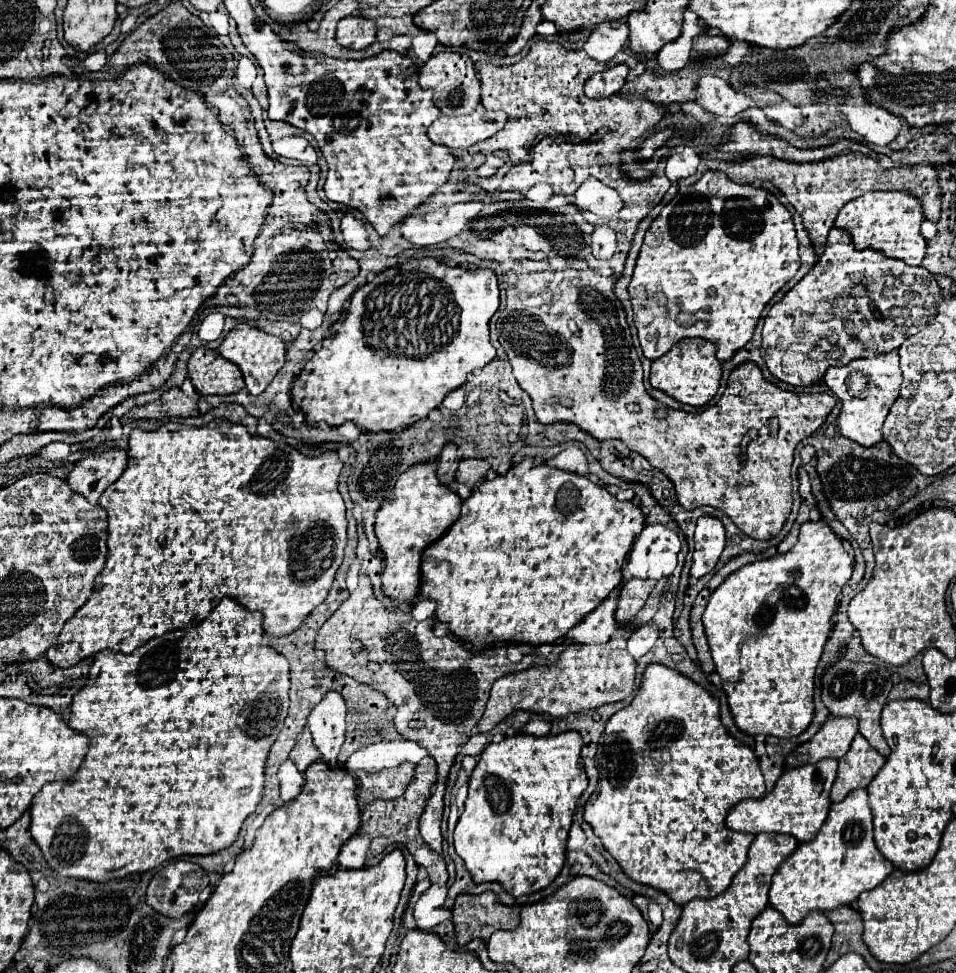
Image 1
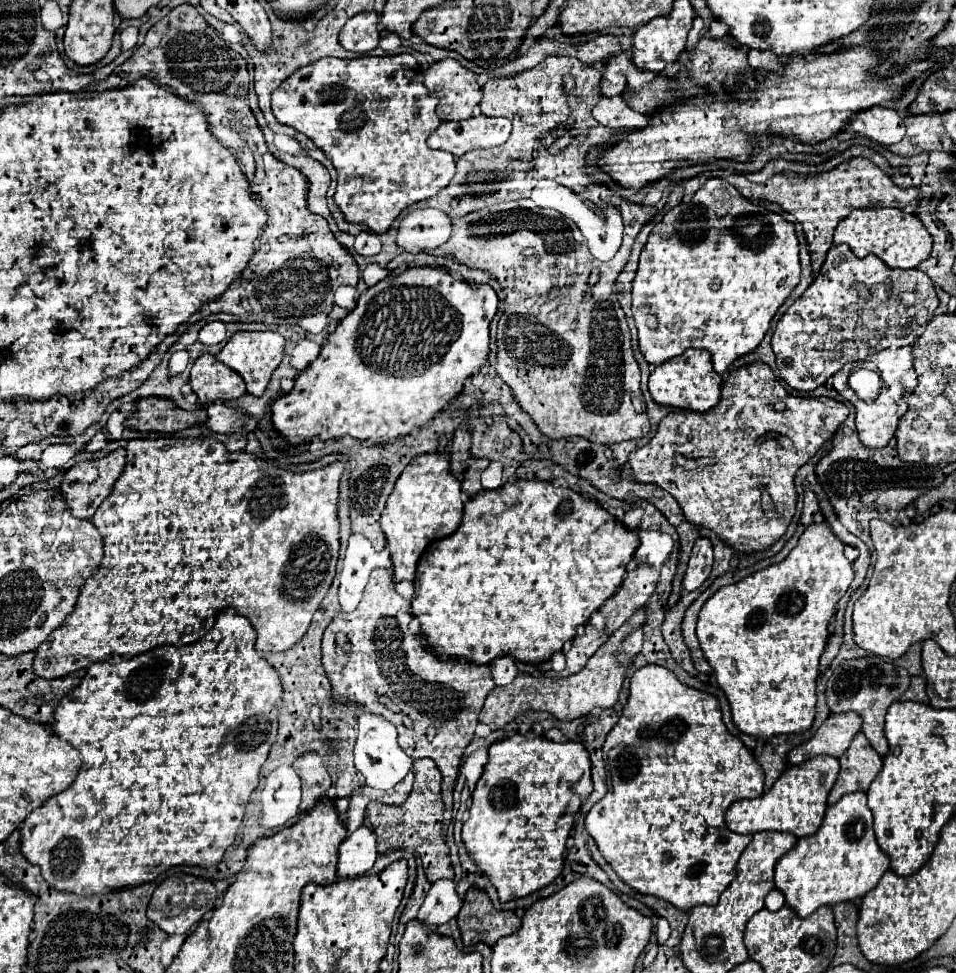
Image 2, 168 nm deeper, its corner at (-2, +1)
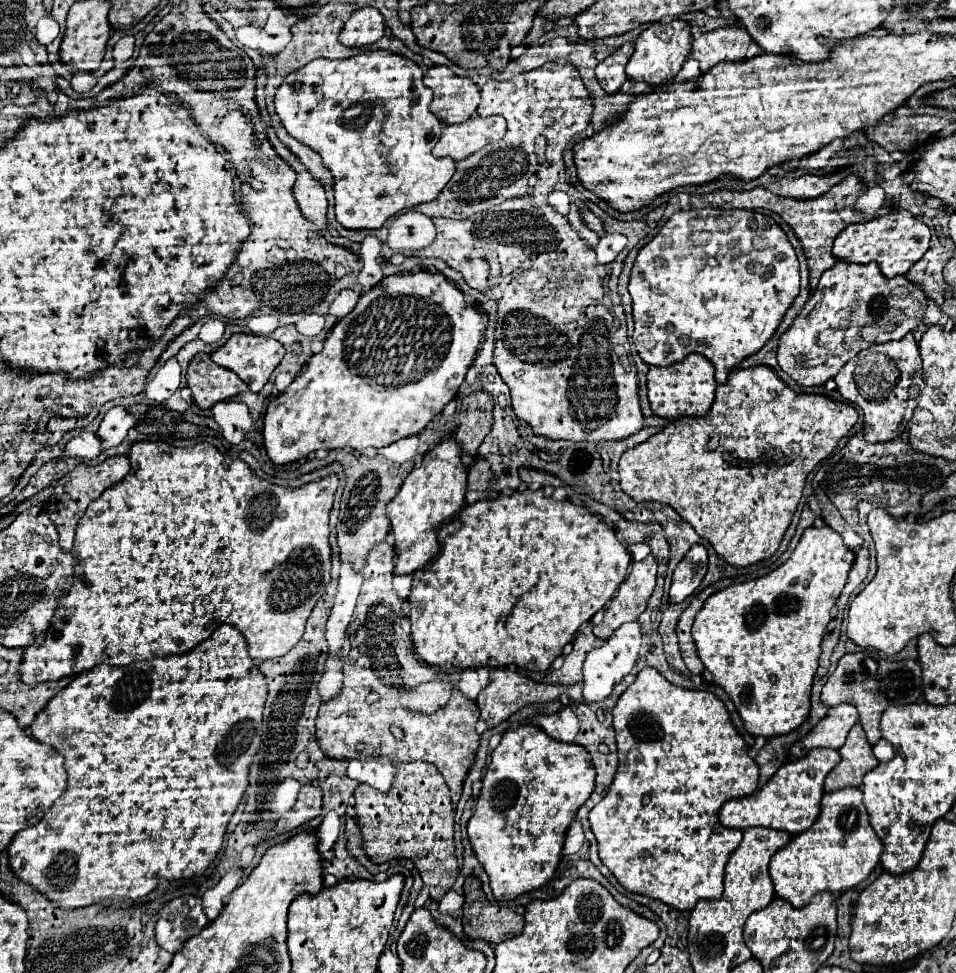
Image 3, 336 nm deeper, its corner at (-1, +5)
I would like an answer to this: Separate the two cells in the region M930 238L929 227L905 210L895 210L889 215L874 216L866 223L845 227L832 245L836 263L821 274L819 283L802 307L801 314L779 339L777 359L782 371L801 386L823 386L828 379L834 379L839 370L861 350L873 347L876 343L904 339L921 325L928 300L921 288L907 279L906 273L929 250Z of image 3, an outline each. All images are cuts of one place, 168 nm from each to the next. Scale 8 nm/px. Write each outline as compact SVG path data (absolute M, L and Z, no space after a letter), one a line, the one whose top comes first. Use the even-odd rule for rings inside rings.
M895 210L889 215L874 216L866 223L845 227L834 239L832 255L838 261L865 265L877 263L881 274L888 278L906 275L907 271L923 258L929 250L931 231L929 227L909 211Z
M836 260L831 269L821 274L819 283L806 302L801 314L779 339L777 359L779 367L787 373L786 375L799 385L811 388L823 386L828 379L834 379L839 370L861 350L873 347L876 343L904 339L921 325L928 300L921 288L917 288L906 275L888 278L881 274L877 263L860 265Z

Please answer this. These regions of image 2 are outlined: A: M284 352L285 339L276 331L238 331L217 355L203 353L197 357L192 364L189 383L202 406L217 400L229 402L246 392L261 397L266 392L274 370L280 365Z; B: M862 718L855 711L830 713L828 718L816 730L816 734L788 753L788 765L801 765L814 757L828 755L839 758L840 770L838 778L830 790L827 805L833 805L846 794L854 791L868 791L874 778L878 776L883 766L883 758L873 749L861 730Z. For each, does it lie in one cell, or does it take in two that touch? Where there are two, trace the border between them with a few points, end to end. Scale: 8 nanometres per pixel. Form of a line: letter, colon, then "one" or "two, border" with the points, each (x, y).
A: two, border (215, 356), (239, 374), (247, 391)
B: two, border (860, 729), (849, 744), (839, 758)

